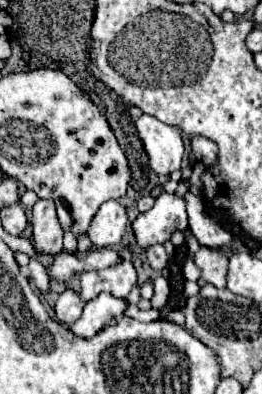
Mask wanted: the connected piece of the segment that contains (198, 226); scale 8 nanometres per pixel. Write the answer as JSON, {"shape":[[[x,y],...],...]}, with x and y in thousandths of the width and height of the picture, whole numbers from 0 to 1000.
{"shape":[[[721,485],[706,490],[706,510],[714,510],[714,546],[721,546],[721,581],[737,586],[752,612],[782,627],[859,632],[866,647],[882,647],[874,617],[889,596],[866,581],[851,581],[821,551],[790,541],[775,505]]]}

